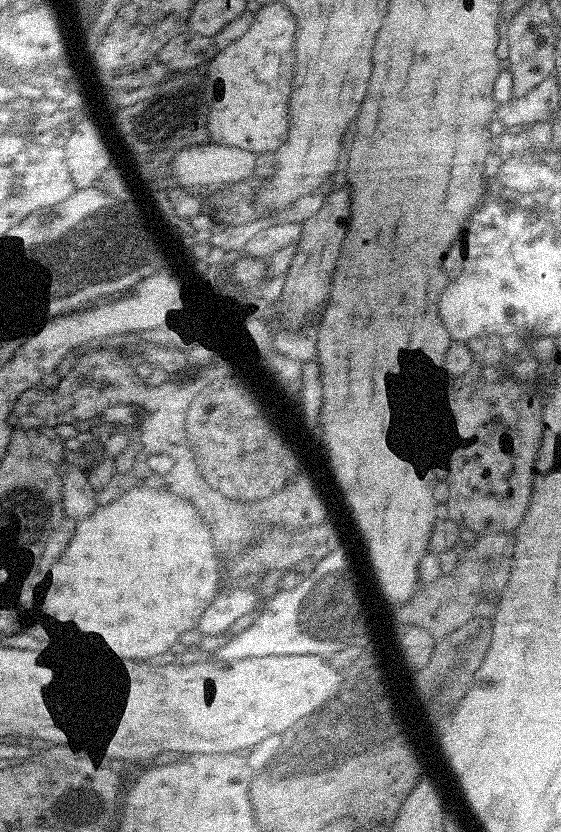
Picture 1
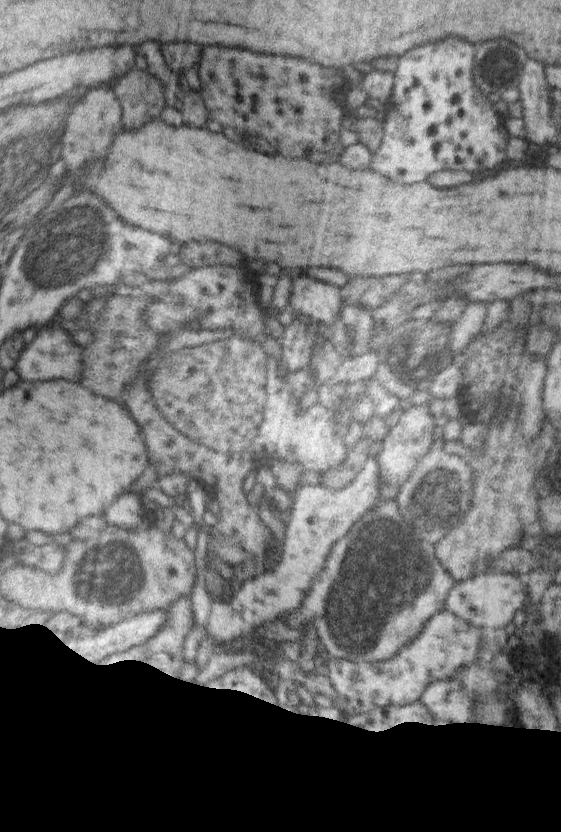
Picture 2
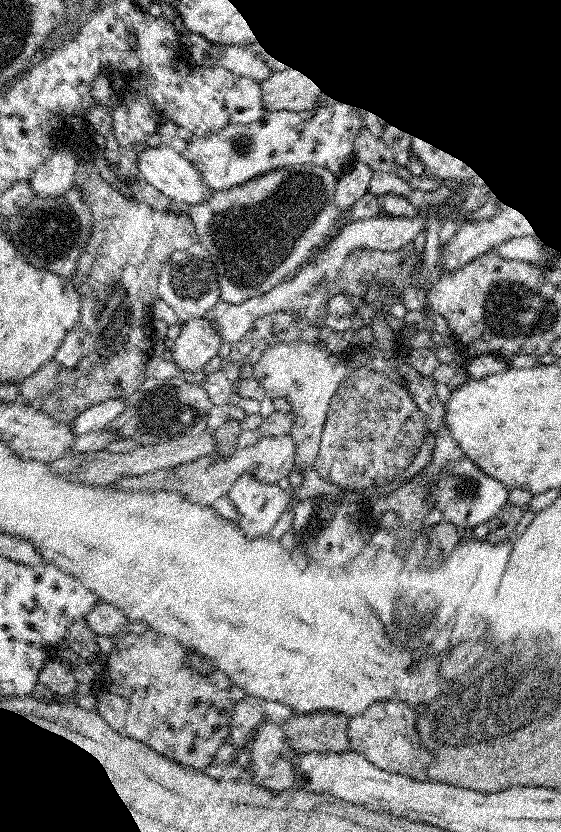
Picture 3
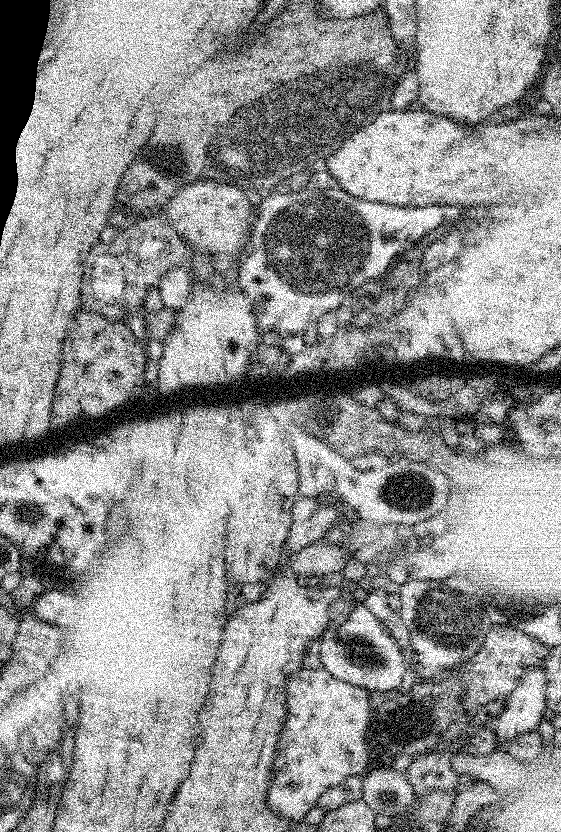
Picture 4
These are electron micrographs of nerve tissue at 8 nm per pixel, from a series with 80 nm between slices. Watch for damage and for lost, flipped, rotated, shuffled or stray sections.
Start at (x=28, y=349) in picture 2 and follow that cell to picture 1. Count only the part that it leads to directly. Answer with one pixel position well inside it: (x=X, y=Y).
(x=226, y=610)

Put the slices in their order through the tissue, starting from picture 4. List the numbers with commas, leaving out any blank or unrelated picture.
4, 1, 2, 3

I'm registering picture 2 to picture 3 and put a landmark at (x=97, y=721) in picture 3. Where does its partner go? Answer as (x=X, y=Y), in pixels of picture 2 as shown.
(x=325, y=55)

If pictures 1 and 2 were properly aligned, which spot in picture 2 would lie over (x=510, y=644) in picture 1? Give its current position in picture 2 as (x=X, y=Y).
(x=121, y=26)

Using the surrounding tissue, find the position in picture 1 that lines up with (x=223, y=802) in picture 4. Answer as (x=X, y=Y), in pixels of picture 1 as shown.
(x=330, y=11)

